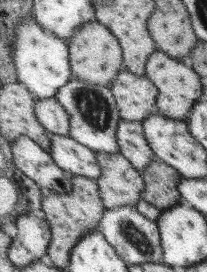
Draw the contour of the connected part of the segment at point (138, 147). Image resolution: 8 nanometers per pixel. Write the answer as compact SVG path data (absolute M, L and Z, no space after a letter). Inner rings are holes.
M120 120L116 130L116 143L119 154L138 172L142 172L154 160L155 156L144 139L141 123Z

